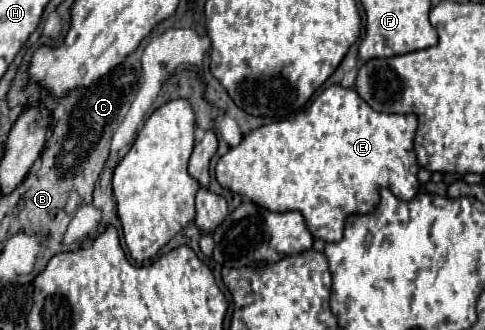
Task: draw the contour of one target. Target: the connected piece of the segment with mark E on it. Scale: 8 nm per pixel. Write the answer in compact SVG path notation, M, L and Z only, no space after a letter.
M340 85L326 87L296 115L262 125L244 135L240 145L230 147L216 165L220 185L238 195L248 195L250 201L268 211L300 211L312 233L322 241L340 241L348 213L368 213L378 205L378 191L388 187L396 197L410 201L418 193L418 161L414 153L414 115L390 115L374 111L358 97L354 89Z

